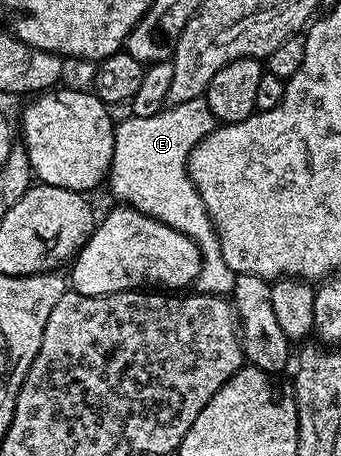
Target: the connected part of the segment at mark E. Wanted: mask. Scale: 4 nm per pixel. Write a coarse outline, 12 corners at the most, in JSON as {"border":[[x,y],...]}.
{"border":[[207,97],[116,126],[107,185],[200,250],[194,283],[236,275],[188,175],[216,129]]}

